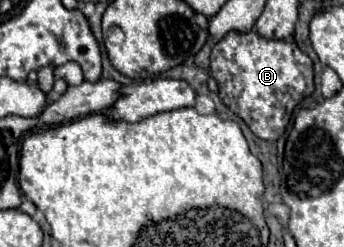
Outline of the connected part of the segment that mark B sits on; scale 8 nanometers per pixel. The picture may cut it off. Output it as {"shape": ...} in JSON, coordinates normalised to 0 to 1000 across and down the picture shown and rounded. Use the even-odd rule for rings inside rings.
{"shape":[[[674,121],[628,170],[610,219],[610,291],[640,332],[645,413],[762,567],[802,567],[820,551],[860,421],[913,364],[913,275],[901,227],[884,219],[860,170],[785,162],[744,121]],[[663,332],[674,356],[669,372],[651,356]]]}

